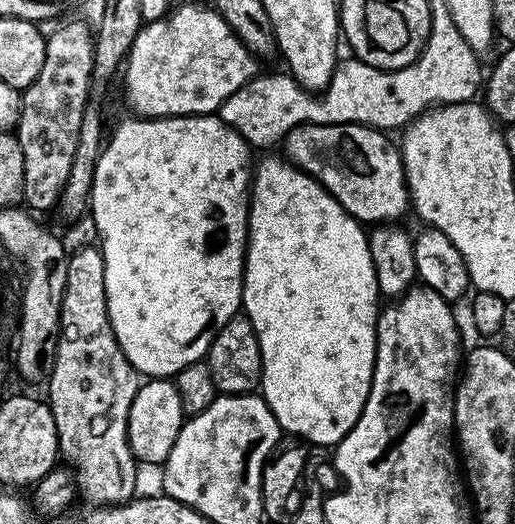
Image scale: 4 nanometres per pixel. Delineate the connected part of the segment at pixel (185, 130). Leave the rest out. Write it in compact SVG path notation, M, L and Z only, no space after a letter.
M216 114L211 115L186 115L184 117L170 117L167 119L147 119L144 117L128 117L113 131L113 136L108 136L107 142L101 148L101 156L95 165L95 177L93 178L93 197L91 200L91 214L95 217L95 225L99 236L99 246L101 255L105 258L105 296L107 297L107 313L111 321L111 329L119 341L119 349L131 361L131 365L145 377L176 377L187 365L202 362L209 354L209 347L213 343L213 338L231 321L233 316L242 310L241 305L241 280L245 274L245 249L249 241L249 201L251 198L251 159L249 154L251 148L245 142L245 138L236 129L229 127Z

